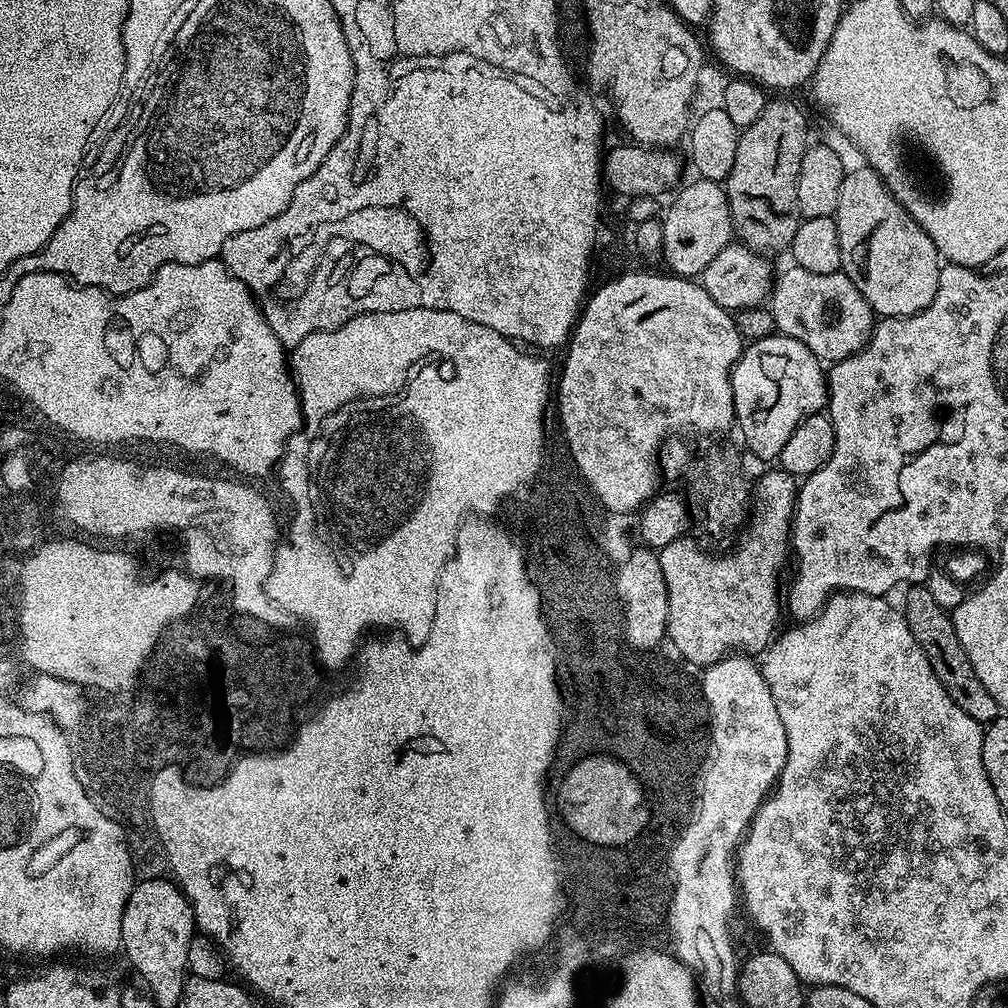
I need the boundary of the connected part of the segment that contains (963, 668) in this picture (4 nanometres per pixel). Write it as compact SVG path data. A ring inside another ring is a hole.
M912 586L907 592L908 597L902 604L904 620L910 626L910 634L914 634L914 642L922 646L938 682L942 682L946 694L950 694L950 698L954 698L954 702L958 702L958 706L962 706L962 710L970 714L970 718L974 718L982 726L991 724L1001 715L1002 709L994 694L990 694L990 690L986 690L986 686L978 682L978 674L974 674L974 666L970 666L970 658L966 650L962 650L962 642L958 642L950 612L934 602L933 595L926 586Z

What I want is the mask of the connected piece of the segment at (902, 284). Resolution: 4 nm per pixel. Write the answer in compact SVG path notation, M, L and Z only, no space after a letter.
M873 168L845 171L834 219L842 250L840 267L877 317L912 316L934 302L942 267L940 251Z

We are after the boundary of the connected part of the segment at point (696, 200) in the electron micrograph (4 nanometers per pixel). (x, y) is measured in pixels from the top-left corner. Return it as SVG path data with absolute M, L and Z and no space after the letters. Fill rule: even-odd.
M696 178L693 181L693 184L685 183L675 193L676 201L669 206L668 213L662 216L664 223L662 260L672 267L669 269L675 275L685 278L699 277L706 270L706 266L710 266L710 262L718 258L722 249L734 240L732 215L728 209L725 185L718 180Z

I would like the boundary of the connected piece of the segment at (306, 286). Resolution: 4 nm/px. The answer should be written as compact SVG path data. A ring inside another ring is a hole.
M308 180L294 190L294 198L290 198L290 206L282 210L270 222L262 226L254 226L254 230L242 230L242 234L234 234L222 246L219 259L241 280L260 305L266 322L270 322L270 330L278 334L285 349L292 349L292 340L300 340L312 324L326 324L320 316L316 316L316 252L308 252Z

